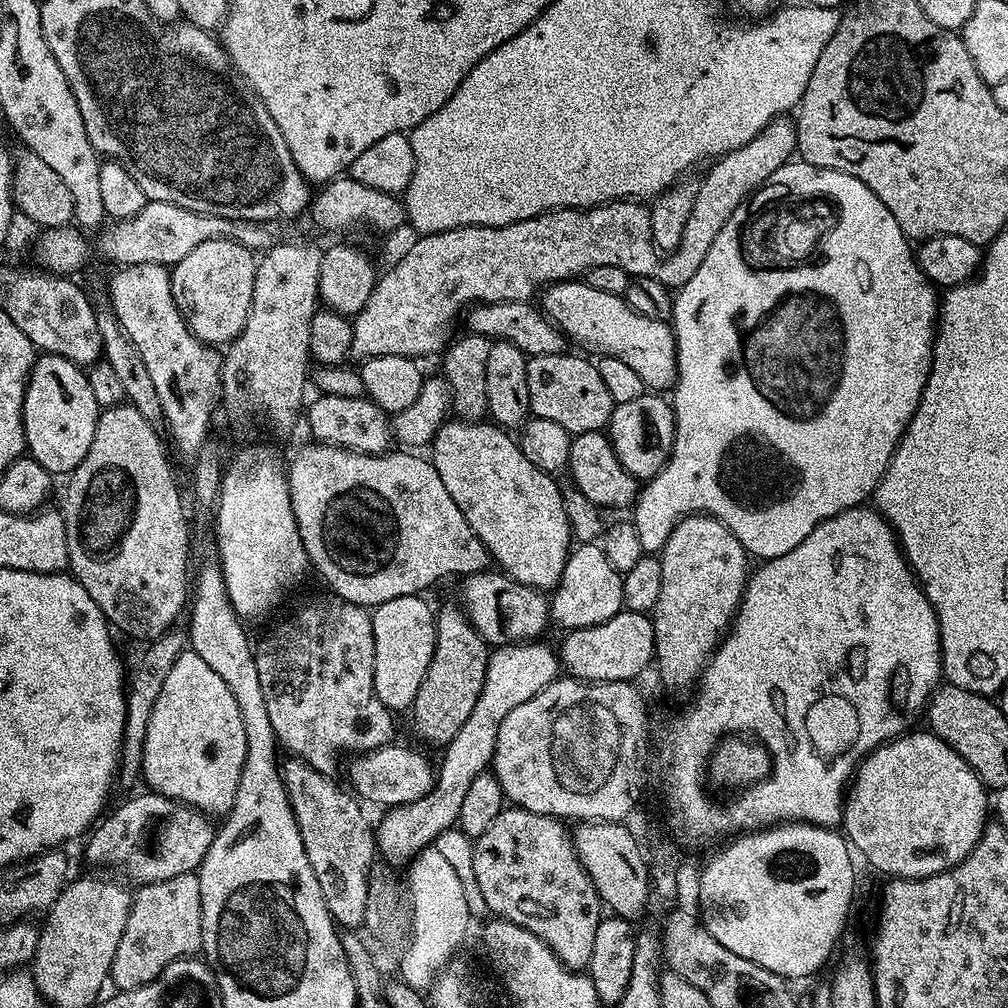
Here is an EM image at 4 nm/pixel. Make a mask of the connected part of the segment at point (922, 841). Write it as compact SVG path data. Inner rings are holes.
M912 730L905 735L898 736L895 740L888 741L881 748L876 748L869 756L864 757L854 773L854 779L847 789L844 801L842 832L849 845L857 853L860 851L878 871L885 872L885 877L901 880L921 880L927 876L942 874L958 862L965 860L970 854L970 850L974 850L974 846L979 842L980 836L984 832L985 824L989 823L990 820L990 792L989 789L984 787L984 783L980 781L978 774L974 774L972 767L954 749L946 746L946 742L942 742L942 738L938 738L932 731L916 731Z

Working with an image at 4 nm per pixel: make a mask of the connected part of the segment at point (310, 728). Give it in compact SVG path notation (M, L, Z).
M328 594L325 600L312 600L309 604L302 605L293 616L278 621L261 638L260 644L258 640L254 651L256 653L256 665L258 666L258 679L262 686L262 698L266 698L266 714L270 714L270 726L274 726L274 734L279 747L283 751L285 748L286 751L290 752L288 754L291 754L295 759L303 760L316 771L332 774L336 768L336 755L339 752L350 752L349 754L367 753L393 743L393 713L380 701L374 690L374 626L372 625L372 612L365 605L351 604L335 594Z

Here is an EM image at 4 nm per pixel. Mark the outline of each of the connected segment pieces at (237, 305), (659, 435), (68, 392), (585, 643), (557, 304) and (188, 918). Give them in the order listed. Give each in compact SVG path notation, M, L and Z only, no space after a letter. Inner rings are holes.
M211 240L202 242L202 246L194 246L194 250L190 250L190 254L186 254L186 258L182 258L182 262L178 262L171 269L174 302L184 315L188 328L202 343L227 346L244 329L246 318L250 314L250 302L254 298L257 263L257 253L251 252L246 246L233 240Z
M645 394L630 402L616 404L612 417L606 425L606 435L612 441L616 457L624 469L639 481L647 482L661 472L672 457L672 447L676 441L676 414L667 399L660 394Z
M41 355L32 365L24 395L24 443L27 455L53 474L70 474L86 458L102 409L94 402L87 371L61 356Z
M621 610L614 618L594 626L573 628L560 644L560 660L569 677L586 680L590 684L605 684L615 680L635 681L654 664L656 643L651 615Z
M579 279L563 281L559 284L553 284L543 293L544 304L543 311L548 318L572 341L577 340L589 353L597 352L597 357L609 356L618 358L626 366L637 372L644 383L645 389L664 390L660 388L671 389L676 382L676 334L672 331L671 323L663 320L655 320L649 316L644 316L640 312L635 312L629 306L628 301L623 296L606 294L603 290L594 290L587 282L581 282Z
M196 872L178 874L178 878L166 878L166 882L154 882L135 889L132 909L126 918L126 930L122 930L122 942L112 963L111 983L117 989L137 988L156 980L175 960L183 960L201 951L202 942L202 894L200 878Z

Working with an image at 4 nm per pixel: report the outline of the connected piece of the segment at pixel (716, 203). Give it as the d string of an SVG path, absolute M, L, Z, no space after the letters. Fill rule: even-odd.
M777 118L771 120L750 142L746 142L746 146L733 148L711 165L713 168L709 170L708 177L699 181L694 210L690 210L690 222L686 222L682 242L676 247L676 250L682 250L682 276L693 275L698 266L702 266L702 258L706 258L706 250L710 250L710 242L718 238L718 230L726 226L730 214L739 212L752 193L765 182L771 181L778 166L789 163L795 152L795 123L788 118Z

